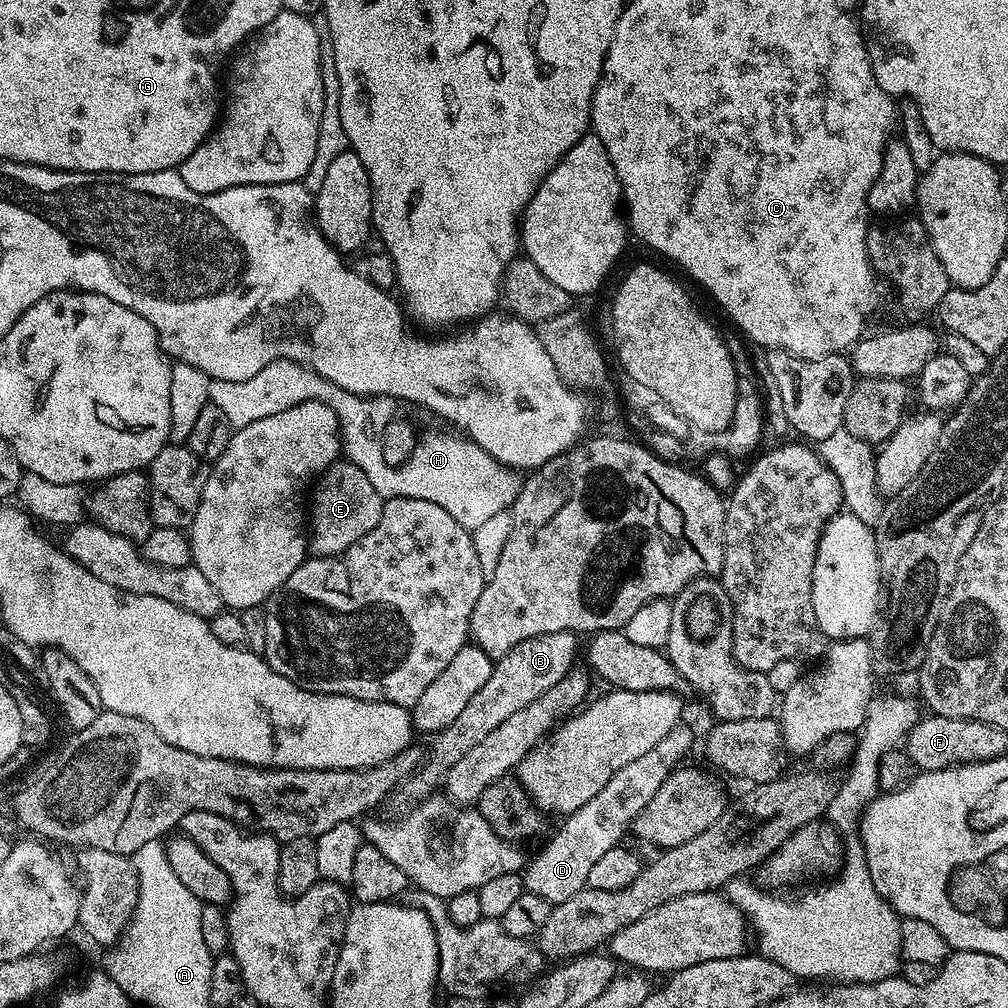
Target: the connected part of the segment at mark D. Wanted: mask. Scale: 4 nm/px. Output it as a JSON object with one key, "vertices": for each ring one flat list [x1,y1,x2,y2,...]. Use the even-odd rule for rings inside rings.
{"vertices":[[686,724,676,725,654,750,616,771,610,782,606,782,606,786,602,786,602,790,598,790,586,806,567,816,561,823,564,825,549,838,548,845,533,860,531,857,527,861,522,872,525,889,538,894,538,898,546,898,546,902,561,904,566,902,566,898,574,898,578,890,589,887,590,870,594,870,598,858,623,841,621,838,624,832,627,833,631,822,654,798,662,782,679,767,693,742,694,736]]}

